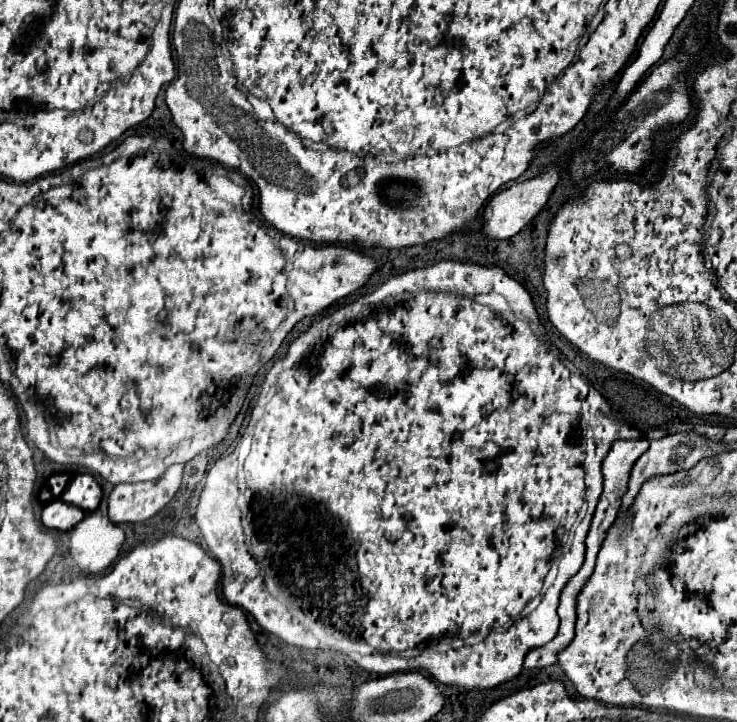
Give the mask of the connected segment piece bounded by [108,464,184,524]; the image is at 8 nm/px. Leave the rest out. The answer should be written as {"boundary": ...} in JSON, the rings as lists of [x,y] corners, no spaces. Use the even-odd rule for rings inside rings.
{"boundary":[[[174,464],[158,480],[116,484],[108,496],[108,516],[114,524],[144,522],[158,514],[178,492],[184,464]]]}

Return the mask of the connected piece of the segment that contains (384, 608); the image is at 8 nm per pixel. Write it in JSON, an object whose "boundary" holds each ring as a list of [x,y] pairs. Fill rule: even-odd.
{"boundary":[[[443,260],[394,276],[378,290],[362,296],[356,302],[364,304],[348,304],[338,312],[322,318],[306,334],[302,334],[291,343],[283,359],[274,363],[261,386],[249,423],[240,438],[240,444],[230,456],[220,458],[206,476],[206,484],[198,502],[196,524],[204,532],[204,542],[208,544],[210,556],[220,562],[222,568],[220,588],[226,602],[250,612],[264,630],[276,634],[286,644],[308,650],[338,650],[348,654],[356,664],[360,664],[368,672],[376,674],[424,670],[438,684],[456,688],[460,692],[492,690],[508,680],[514,680],[522,672],[524,656],[532,648],[548,644],[558,632],[556,608],[560,602],[562,588],[580,570],[584,562],[586,554],[584,540],[598,498],[602,494],[600,464],[608,454],[612,442],[636,440],[642,436],[648,440],[658,440],[668,436],[668,432],[664,430],[650,430],[648,434],[638,432],[618,412],[614,412],[602,398],[602,394],[594,388],[590,390],[588,398],[582,400],[578,390],[570,384],[570,368],[566,368],[532,331],[541,329],[532,296],[522,284],[510,280],[510,276],[502,268]],[[586,400],[590,404],[590,413]],[[582,423],[590,423],[596,442],[596,458],[586,468],[586,486],[584,486],[586,446],[582,446],[582,438],[586,435]],[[582,504],[586,504],[586,514],[582,520],[578,520]],[[244,516],[250,522],[248,534],[242,532]],[[472,636],[474,642],[470,644],[468,640]]]}

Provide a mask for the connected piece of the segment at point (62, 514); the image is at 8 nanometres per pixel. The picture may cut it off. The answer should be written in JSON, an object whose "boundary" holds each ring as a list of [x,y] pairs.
{"boundary":[[[54,500],[42,510],[42,524],[48,530],[68,532],[80,522],[80,518],[84,518],[84,512],[80,512],[80,508],[64,504],[62,500]]]}

